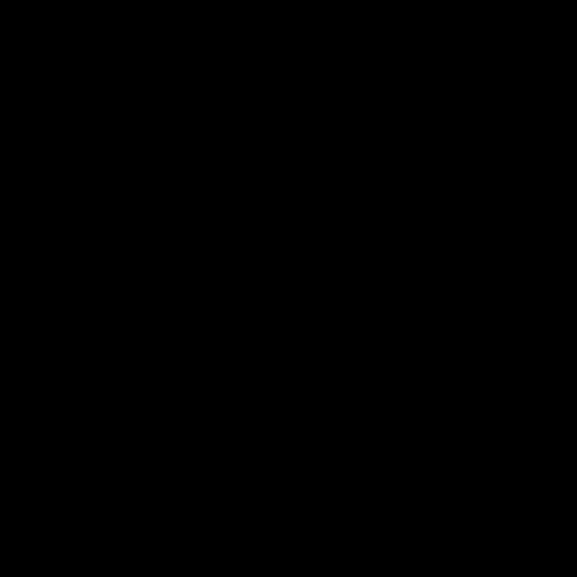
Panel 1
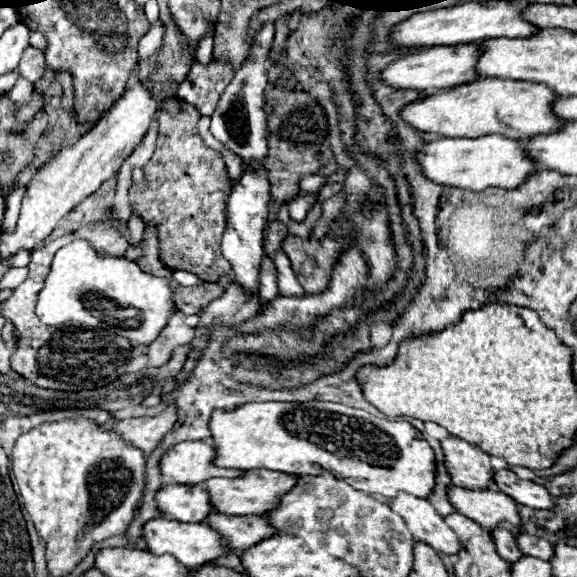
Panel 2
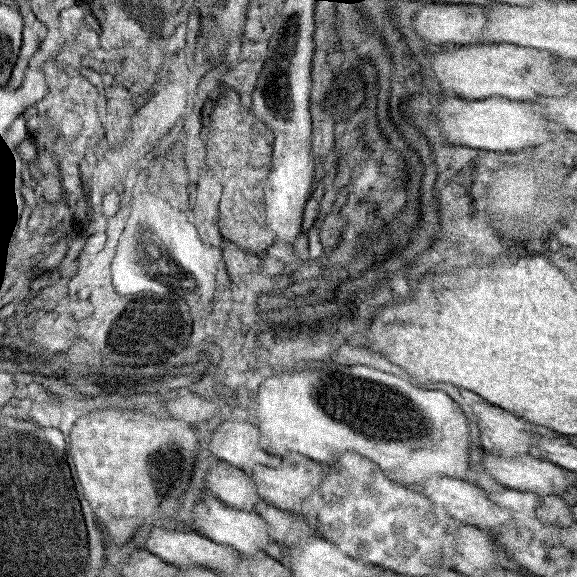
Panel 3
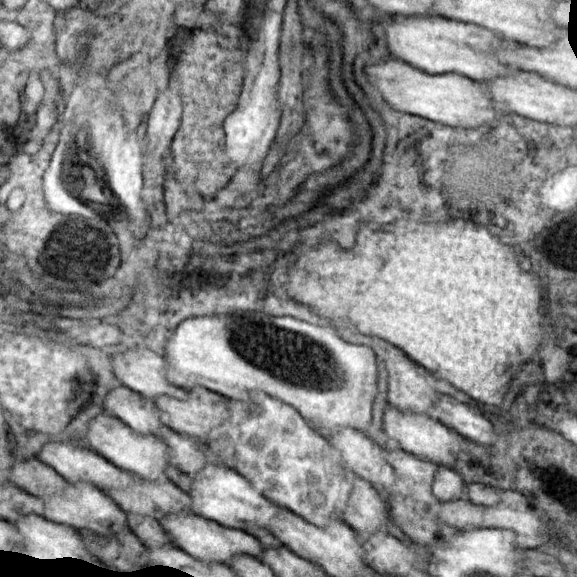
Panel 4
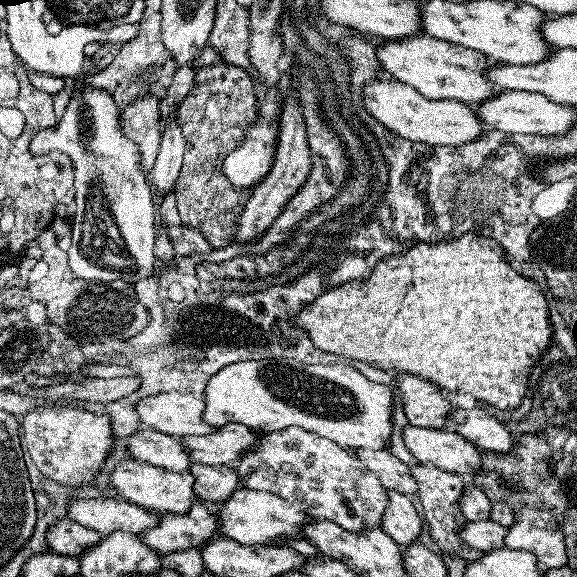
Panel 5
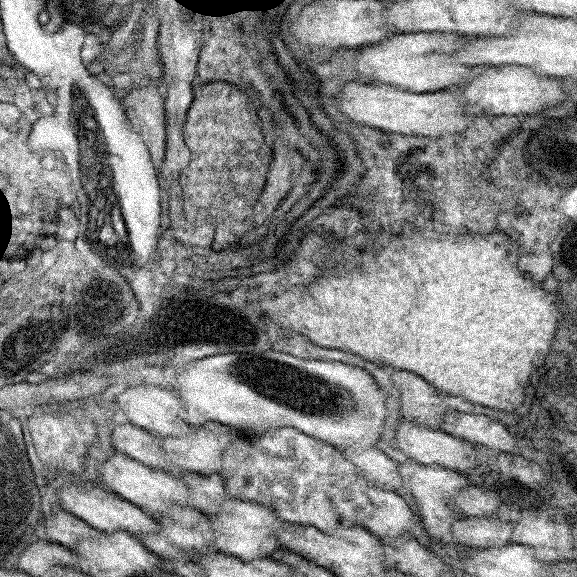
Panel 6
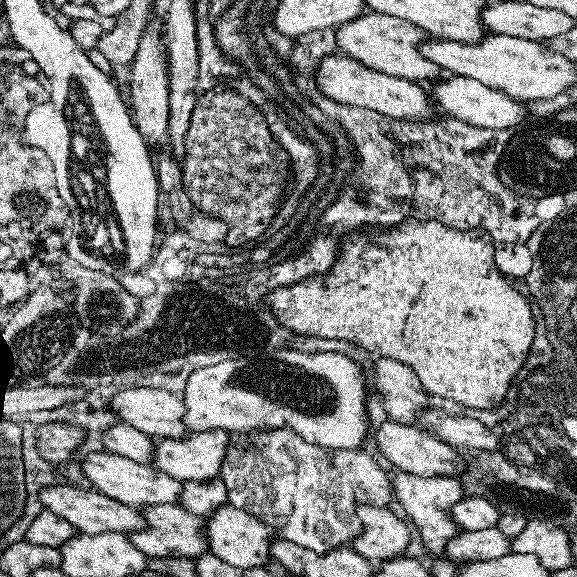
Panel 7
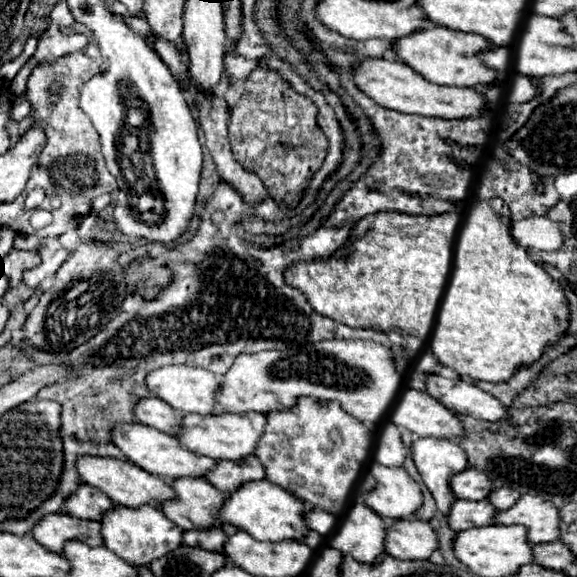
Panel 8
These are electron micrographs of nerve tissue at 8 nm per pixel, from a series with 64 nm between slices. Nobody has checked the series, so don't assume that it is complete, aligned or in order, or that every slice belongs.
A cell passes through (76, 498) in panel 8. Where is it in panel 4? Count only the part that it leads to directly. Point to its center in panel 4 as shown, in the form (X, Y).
(34, 477)

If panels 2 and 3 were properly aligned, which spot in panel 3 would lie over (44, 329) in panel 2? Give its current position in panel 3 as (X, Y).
(119, 301)

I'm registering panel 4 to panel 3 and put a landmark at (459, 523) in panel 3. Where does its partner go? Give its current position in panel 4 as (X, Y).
(364, 484)

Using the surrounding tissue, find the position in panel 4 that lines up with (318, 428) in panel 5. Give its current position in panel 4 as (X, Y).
(282, 393)

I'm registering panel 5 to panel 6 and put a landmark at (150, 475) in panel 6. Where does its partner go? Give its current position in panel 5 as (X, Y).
(148, 470)

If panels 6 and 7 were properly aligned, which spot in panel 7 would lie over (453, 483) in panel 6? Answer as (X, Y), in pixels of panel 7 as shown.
(458, 498)

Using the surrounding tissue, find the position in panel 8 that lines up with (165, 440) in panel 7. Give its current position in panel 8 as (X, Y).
(209, 422)

